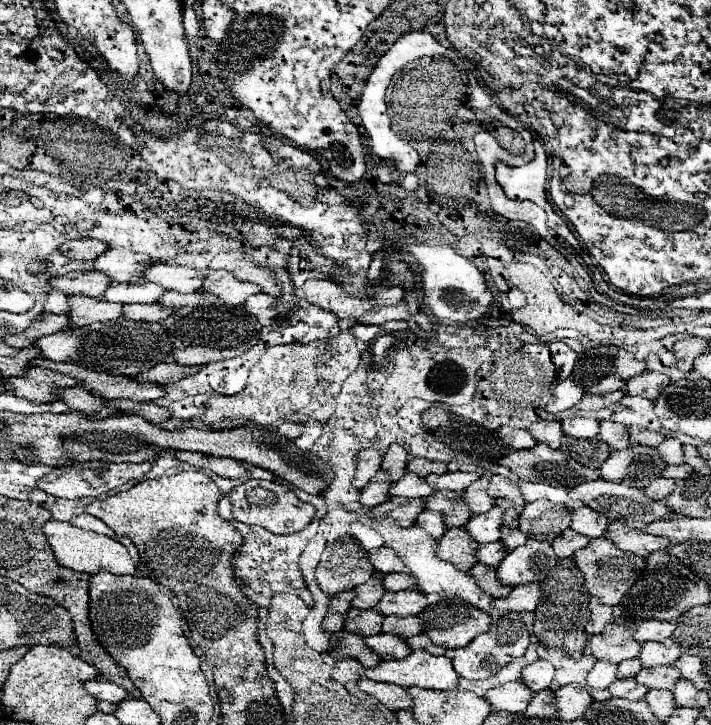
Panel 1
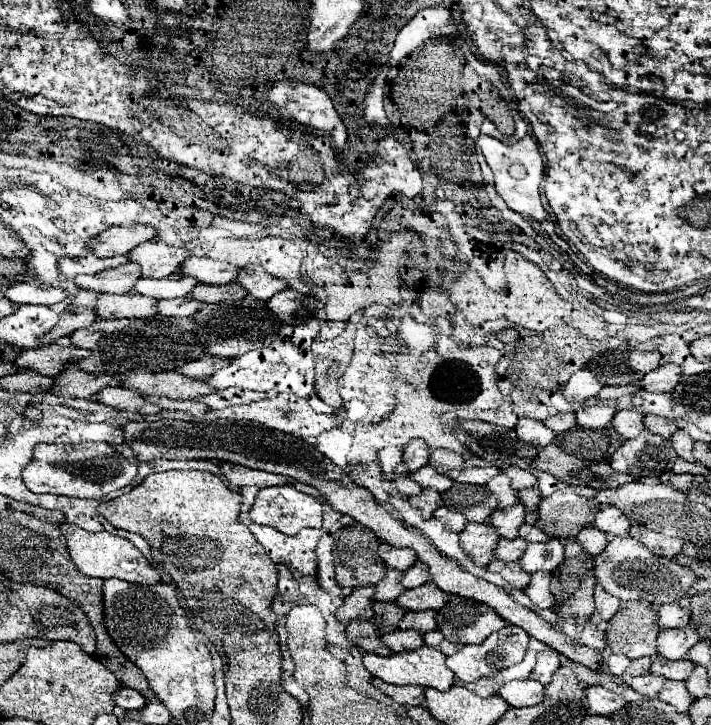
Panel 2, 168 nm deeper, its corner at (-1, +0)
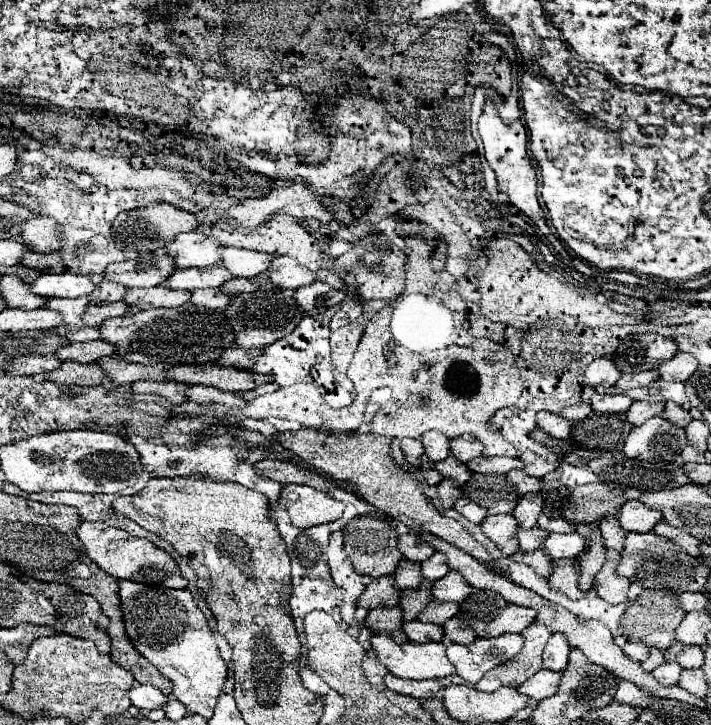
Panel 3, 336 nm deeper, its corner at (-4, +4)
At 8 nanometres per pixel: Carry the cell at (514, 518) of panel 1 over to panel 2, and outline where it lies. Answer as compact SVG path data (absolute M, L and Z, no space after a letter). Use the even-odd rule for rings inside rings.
M535 487L531 489L525 489L525 491L519 491L519 503L525 505L527 513L535 513L537 511L537 503L539 503L539 491Z

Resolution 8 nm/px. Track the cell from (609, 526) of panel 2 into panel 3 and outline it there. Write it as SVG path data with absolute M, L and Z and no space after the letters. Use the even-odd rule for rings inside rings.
M628 501L616 517L624 531L650 533L654 529L654 525L662 519L662 513L646 507L642 501Z

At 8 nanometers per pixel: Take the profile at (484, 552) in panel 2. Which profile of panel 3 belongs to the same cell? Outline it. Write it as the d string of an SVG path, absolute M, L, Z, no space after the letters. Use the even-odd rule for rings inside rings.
M490 515L482 521L482 527L504 555L512 557L518 551L518 523L512 515Z

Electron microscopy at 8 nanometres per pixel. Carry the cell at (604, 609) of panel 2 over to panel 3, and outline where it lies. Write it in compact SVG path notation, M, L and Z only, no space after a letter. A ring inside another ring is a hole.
M620 555L608 557L606 563L602 565L602 569L598 571L598 575L594 577L594 589L596 589L596 593L602 599L606 599L608 603L612 603L612 605L626 601L626 593L628 593L628 587L630 587L630 579L626 579L626 577L616 573L618 557Z

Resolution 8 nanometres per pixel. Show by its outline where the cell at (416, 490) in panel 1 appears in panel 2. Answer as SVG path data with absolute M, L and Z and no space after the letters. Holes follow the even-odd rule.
M425 465L425 467L421 467L421 469L417 469L415 473L411 473L411 481L415 481L419 487L431 487L431 489L437 489L439 493L443 493L443 491L447 491L451 485L453 485L453 481L449 479L449 477L445 477L445 475L441 475L441 473L437 473L435 469L431 469L429 465Z

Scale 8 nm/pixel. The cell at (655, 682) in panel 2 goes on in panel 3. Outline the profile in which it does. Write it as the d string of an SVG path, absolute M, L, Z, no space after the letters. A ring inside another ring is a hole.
M664 663L664 665L660 665L658 669L654 669L652 671L654 673L654 677L662 683L662 685L676 685L678 683L678 677L680 677L680 673L682 673L682 665L678 665L678 663Z

